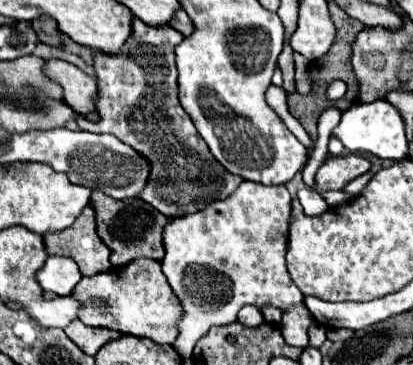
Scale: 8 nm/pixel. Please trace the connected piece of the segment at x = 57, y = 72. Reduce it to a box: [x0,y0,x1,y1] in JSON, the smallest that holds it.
[46,59,98,115]

